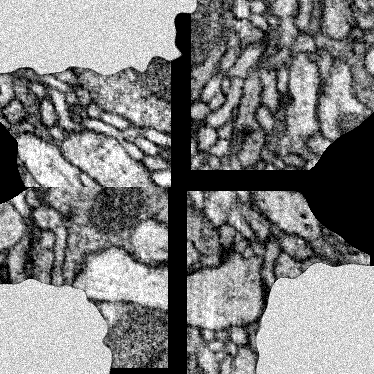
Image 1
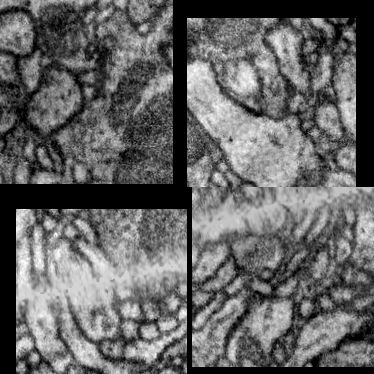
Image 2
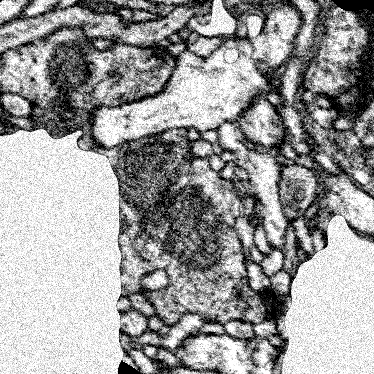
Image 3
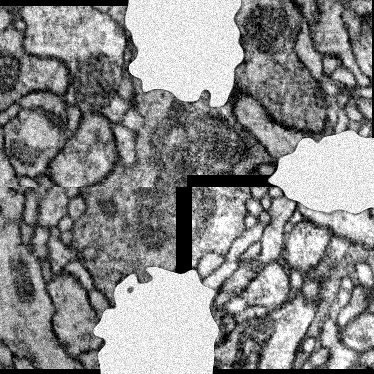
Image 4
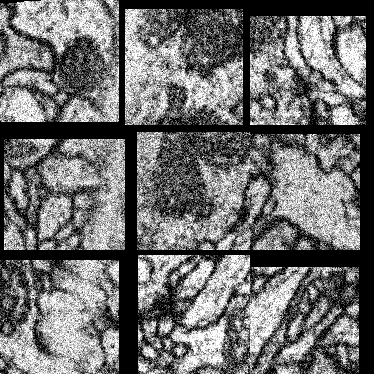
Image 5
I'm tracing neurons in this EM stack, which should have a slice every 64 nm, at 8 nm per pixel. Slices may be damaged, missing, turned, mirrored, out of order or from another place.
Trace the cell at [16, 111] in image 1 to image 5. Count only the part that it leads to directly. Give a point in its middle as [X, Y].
[17, 189]

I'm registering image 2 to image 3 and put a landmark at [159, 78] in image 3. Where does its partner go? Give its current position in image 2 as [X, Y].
[260, 111]

